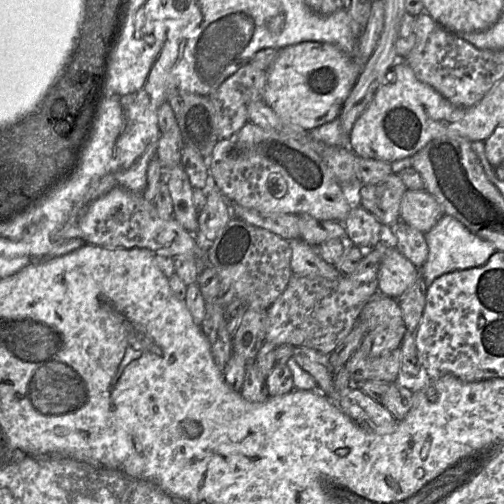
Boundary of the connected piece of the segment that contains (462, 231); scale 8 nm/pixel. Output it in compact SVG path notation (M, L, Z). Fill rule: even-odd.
M449 215L443 217L425 234L429 254L421 267L425 285L430 286L439 276L484 265L496 251L495 246L470 232L461 222Z

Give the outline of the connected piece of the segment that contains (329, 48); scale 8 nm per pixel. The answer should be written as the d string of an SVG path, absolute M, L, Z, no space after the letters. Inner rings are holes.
M314 41L300 42L279 51L274 62L267 70L267 83L263 94L263 101L285 123L299 126L310 132L319 126L335 120L354 87L362 71L352 55L345 54L333 44Z

